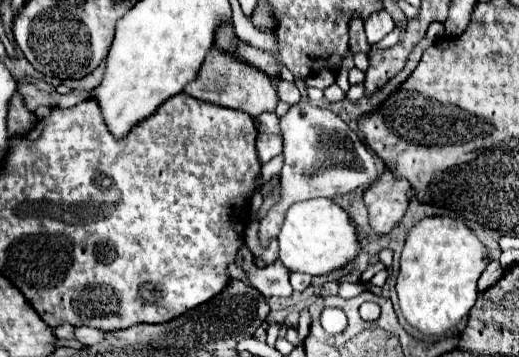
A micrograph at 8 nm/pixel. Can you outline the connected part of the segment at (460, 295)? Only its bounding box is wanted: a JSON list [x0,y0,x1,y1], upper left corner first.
[397,217,489,337]

